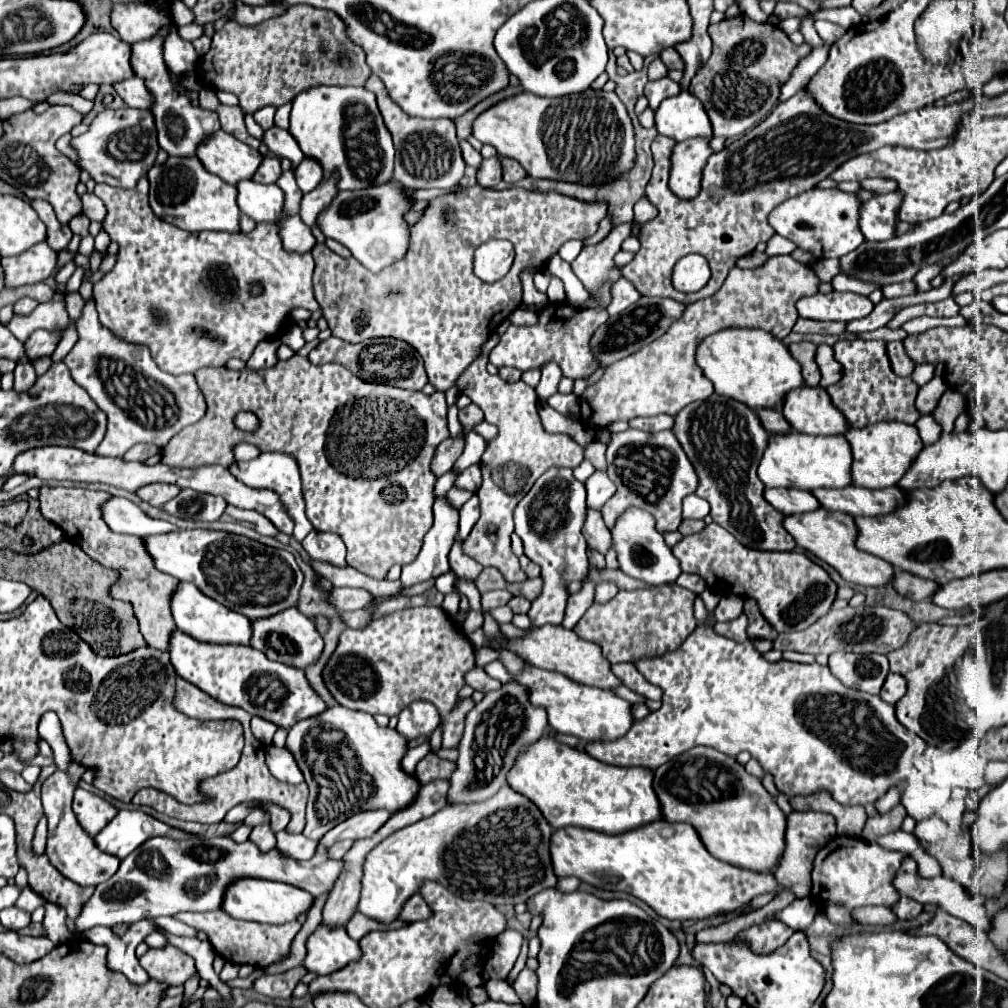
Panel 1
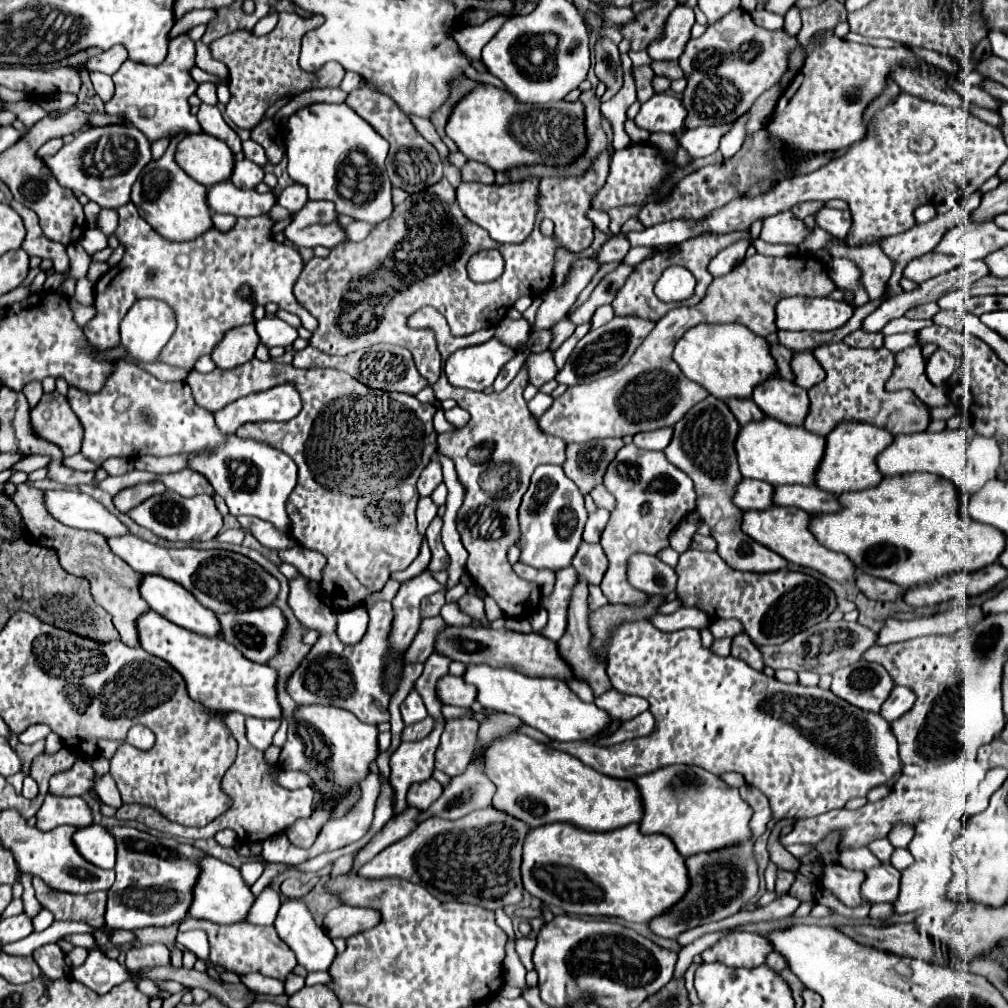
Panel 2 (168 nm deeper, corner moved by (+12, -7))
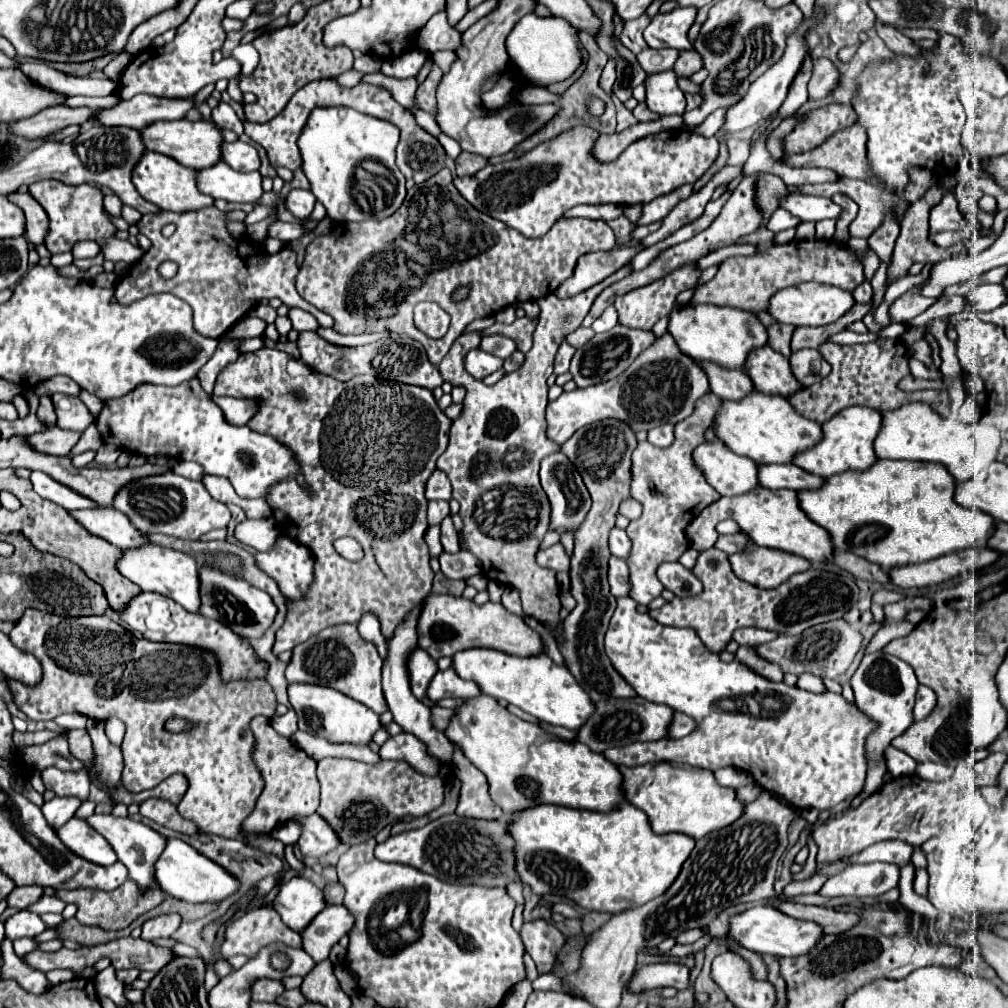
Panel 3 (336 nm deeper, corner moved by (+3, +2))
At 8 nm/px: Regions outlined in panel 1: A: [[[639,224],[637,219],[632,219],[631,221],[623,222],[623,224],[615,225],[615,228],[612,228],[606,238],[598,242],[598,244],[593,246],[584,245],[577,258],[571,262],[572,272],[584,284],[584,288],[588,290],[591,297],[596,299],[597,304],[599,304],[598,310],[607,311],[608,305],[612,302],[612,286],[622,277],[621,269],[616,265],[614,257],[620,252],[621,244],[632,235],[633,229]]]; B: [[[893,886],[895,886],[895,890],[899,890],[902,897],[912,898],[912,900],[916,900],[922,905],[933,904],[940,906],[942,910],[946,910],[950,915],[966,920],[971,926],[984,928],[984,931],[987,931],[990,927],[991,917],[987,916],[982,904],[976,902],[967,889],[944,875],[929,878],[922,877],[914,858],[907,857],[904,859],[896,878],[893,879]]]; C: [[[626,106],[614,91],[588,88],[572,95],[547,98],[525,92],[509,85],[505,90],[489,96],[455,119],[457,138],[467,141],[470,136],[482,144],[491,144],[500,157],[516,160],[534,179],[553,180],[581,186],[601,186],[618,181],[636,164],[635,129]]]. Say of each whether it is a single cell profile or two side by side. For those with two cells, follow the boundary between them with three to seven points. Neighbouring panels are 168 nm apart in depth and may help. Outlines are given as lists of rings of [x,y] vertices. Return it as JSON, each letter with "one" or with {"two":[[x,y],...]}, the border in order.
{"A":"one","B":"one","C":{"two":[[524,92],[499,101],[480,113],[472,123],[472,135]]}}

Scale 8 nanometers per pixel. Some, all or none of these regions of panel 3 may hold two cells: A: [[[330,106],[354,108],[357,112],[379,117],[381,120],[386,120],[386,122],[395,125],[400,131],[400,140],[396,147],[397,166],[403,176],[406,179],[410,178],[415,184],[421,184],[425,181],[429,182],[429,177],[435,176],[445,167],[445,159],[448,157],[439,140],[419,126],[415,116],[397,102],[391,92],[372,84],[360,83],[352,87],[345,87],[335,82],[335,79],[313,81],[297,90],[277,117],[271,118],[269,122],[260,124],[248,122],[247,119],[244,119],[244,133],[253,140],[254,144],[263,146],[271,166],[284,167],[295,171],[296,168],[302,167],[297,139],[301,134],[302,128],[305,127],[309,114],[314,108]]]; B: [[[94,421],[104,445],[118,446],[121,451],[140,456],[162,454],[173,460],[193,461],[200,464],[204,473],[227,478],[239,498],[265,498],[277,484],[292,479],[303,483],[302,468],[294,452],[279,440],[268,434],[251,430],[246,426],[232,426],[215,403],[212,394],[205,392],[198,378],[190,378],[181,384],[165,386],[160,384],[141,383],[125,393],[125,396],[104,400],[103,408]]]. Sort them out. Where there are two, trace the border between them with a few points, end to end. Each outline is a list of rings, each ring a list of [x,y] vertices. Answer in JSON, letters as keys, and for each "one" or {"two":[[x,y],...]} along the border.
{"A":"one","B":"one"}

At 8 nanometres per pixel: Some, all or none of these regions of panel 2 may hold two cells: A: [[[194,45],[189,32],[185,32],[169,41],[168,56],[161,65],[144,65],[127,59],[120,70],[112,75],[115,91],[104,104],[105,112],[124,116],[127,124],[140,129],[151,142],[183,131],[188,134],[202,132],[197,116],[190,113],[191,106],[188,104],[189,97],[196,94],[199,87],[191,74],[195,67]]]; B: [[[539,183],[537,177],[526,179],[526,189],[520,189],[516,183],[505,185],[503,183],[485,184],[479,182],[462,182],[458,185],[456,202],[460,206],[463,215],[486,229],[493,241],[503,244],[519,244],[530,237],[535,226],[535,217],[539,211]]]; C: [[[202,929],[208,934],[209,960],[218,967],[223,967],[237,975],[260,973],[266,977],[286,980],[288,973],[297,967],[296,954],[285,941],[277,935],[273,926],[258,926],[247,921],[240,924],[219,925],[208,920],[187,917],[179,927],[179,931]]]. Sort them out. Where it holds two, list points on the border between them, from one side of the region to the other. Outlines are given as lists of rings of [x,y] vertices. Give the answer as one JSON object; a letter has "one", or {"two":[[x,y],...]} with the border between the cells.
{"A":"one","B":"one","C":"one"}

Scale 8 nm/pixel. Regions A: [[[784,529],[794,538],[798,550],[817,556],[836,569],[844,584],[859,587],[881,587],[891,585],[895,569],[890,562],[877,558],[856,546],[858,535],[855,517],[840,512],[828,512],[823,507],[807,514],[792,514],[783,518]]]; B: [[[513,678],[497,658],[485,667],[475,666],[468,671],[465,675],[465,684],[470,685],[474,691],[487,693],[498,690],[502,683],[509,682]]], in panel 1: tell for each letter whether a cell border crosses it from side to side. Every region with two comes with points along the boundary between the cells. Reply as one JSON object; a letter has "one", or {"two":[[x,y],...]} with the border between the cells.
{"A":"one","B":{"two":[[484,667],[483,669],[489,675],[503,682]]}}

